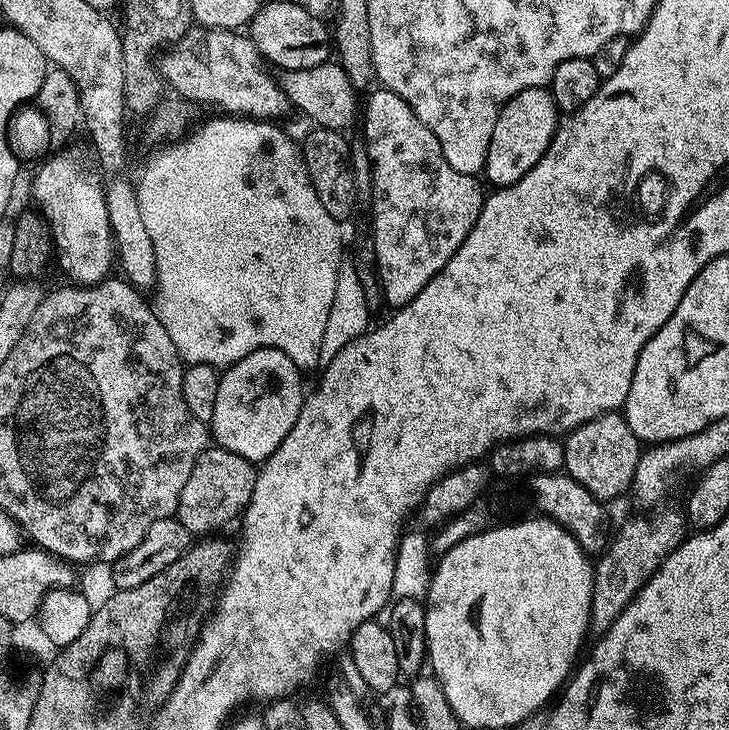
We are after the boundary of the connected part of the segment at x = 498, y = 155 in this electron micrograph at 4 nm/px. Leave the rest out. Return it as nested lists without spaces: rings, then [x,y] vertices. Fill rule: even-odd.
[[[547,87],[527,88],[504,103],[504,109],[494,122],[494,134],[490,134],[490,150],[486,154],[483,175],[492,186],[504,188],[518,182],[546,154],[552,135],[558,127],[558,109]]]

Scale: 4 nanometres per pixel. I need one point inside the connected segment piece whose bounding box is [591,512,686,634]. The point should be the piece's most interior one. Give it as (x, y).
(635, 554)

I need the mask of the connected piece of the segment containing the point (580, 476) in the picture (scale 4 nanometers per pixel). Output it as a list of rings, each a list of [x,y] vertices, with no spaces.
[[[619,411],[607,412],[572,429],[567,433],[563,446],[563,471],[582,482],[582,486],[586,486],[586,490],[590,490],[597,500],[609,502],[631,489],[634,470],[640,461],[642,442],[632,433]]]

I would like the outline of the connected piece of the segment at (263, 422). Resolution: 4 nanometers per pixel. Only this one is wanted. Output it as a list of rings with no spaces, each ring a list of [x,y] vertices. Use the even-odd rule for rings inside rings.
[[[260,348],[242,358],[236,364],[223,369],[218,386],[218,398],[214,402],[214,418],[210,425],[211,435],[221,448],[230,450],[242,458],[253,462],[263,462],[278,450],[282,438],[290,434],[294,422],[298,418],[300,408],[304,405],[305,389],[300,389],[302,373],[294,366],[294,362],[282,350],[277,348]]]

